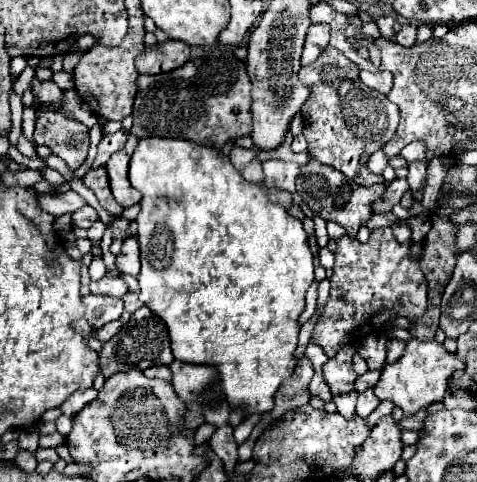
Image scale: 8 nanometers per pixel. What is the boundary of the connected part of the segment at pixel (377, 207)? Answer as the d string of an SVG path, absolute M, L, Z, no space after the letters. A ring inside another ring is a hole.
M395 178L383 192L383 196L379 200L375 200L375 204L371 204L371 210L373 214L385 214L385 212L391 212L391 208L395 204L399 204L403 192L409 188L407 184L407 178Z

